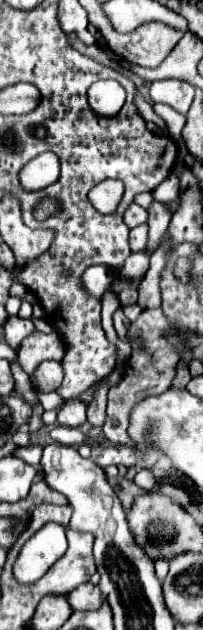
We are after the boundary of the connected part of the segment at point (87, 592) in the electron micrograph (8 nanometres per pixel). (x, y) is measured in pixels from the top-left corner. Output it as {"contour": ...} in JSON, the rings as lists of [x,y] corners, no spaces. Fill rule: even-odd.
{"contour":[[[84,583],[84,585],[76,587],[72,593],[68,593],[66,597],[68,597],[68,603],[72,605],[72,609],[76,609],[76,611],[96,611],[104,601],[100,587],[94,583]]]}

